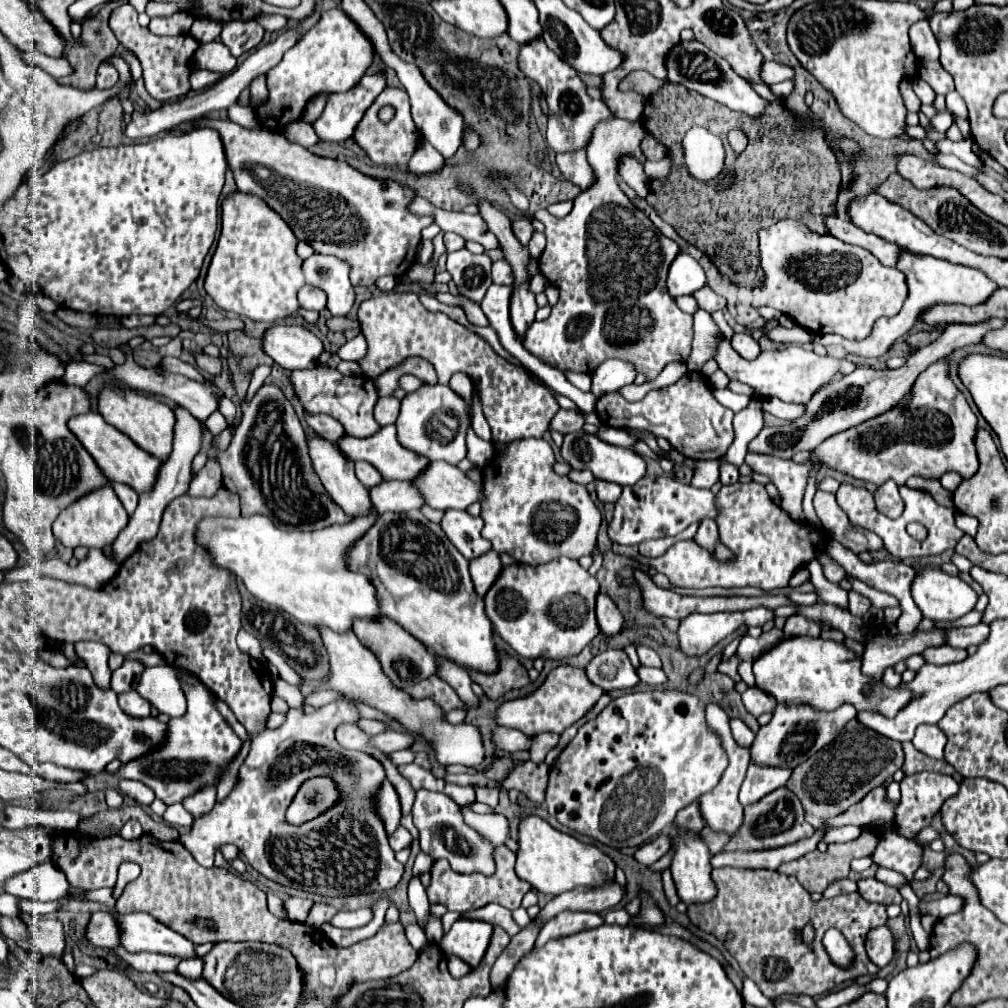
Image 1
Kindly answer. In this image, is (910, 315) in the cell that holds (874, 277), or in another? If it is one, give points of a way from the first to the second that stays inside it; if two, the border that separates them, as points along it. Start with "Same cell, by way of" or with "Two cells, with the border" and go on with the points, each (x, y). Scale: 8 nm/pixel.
Two cells, with the border (819, 335), (838, 334), (852, 341), (864, 340), (869, 337), (873, 324), (879, 318), (897, 316), (907, 301), (908, 284), (905, 274), (896, 267)

